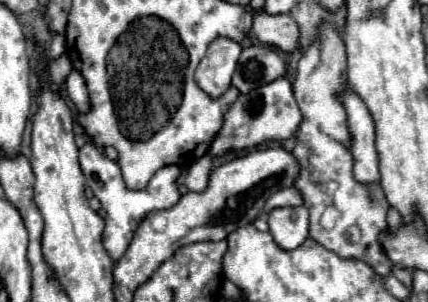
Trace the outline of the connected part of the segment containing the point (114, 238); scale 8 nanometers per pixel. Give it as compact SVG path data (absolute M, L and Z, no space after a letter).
M86 144L86 146L80 148L80 166L82 166L82 172L86 176L86 184L92 188L94 196L102 202L102 206L106 210L102 246L110 254L112 262L118 262L124 256L126 248L130 246L130 242L134 238L134 232L138 230L138 226L144 222L144 218L150 212L172 208L180 200L180 192L178 192L178 186L176 186L176 178L180 176L178 166L160 168L152 176L152 180L148 182L148 186L144 190L128 190L124 180L122 180L118 164L108 160L104 154L100 154L94 144Z

